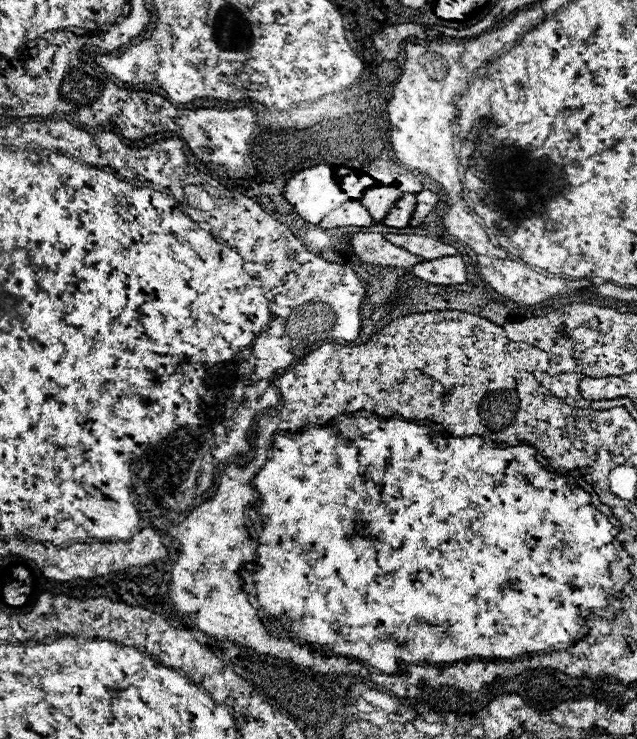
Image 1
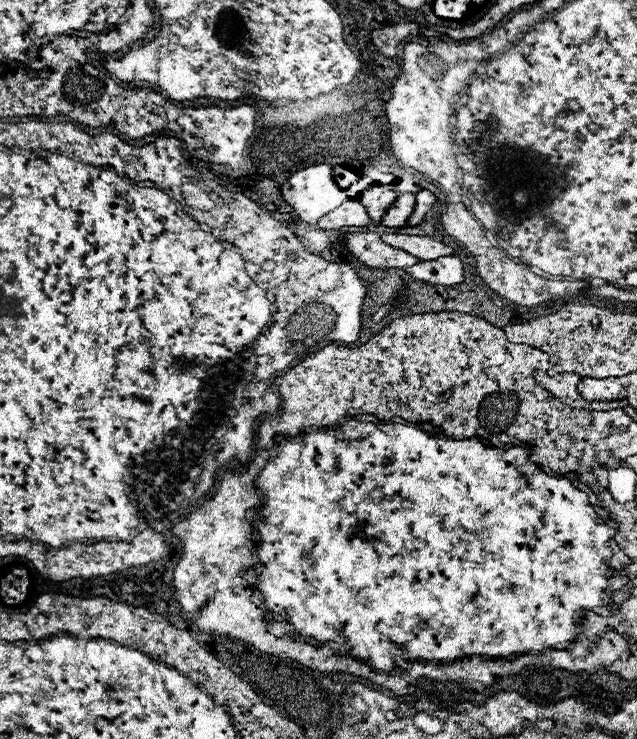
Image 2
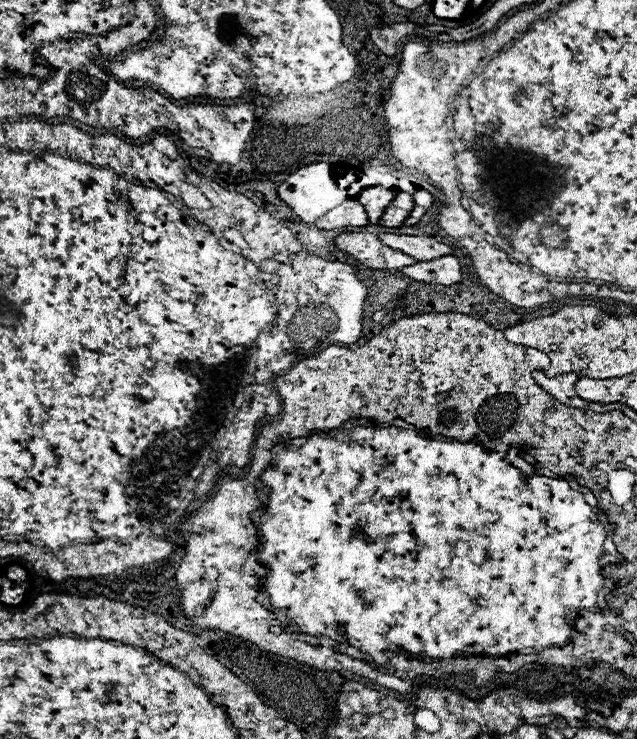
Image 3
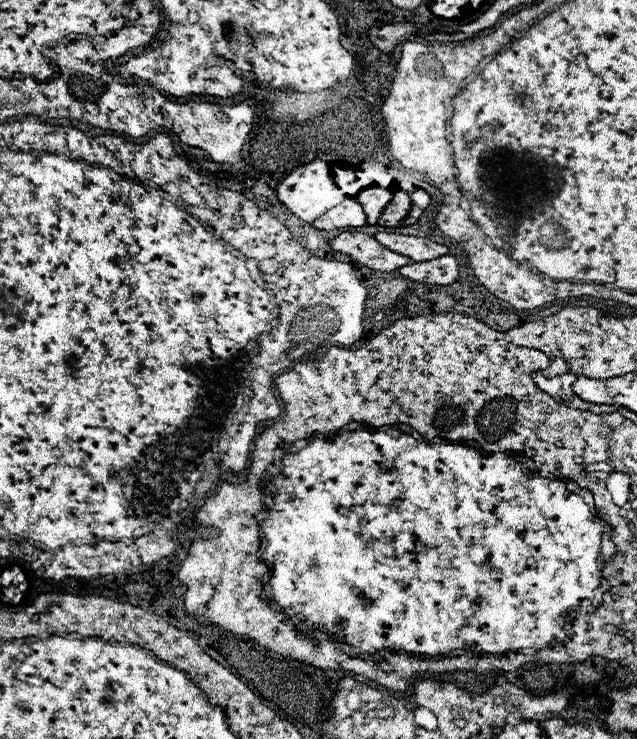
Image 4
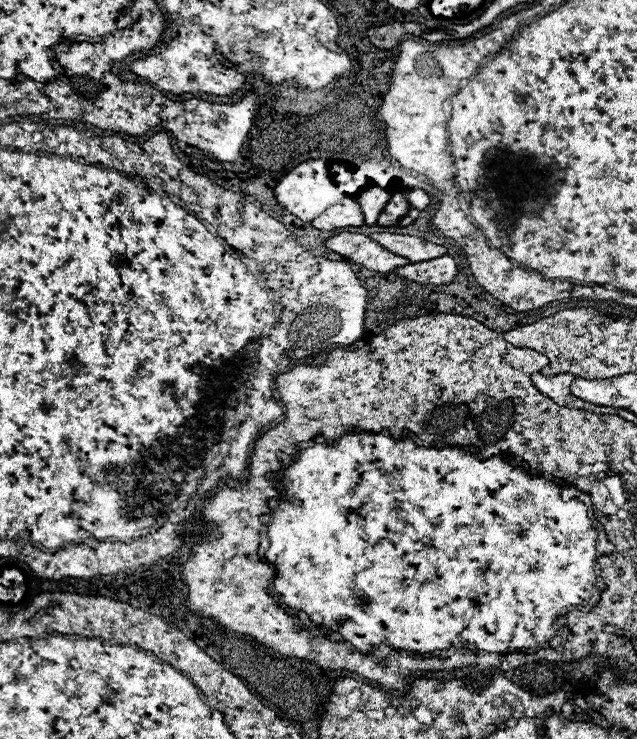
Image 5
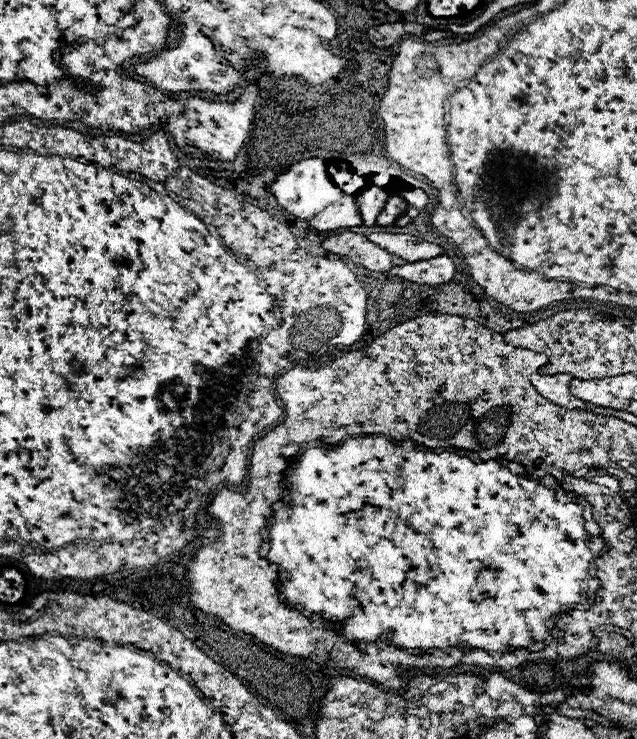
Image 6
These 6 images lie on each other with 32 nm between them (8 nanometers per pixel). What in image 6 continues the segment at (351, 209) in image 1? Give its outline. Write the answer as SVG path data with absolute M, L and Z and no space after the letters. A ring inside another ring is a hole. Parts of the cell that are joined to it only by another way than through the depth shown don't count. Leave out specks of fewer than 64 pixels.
M344 194L338 202L330 204L322 212L318 212L314 218L308 220L308 224L320 232L330 232L336 228L348 228L348 226L360 226L360 214L354 196Z

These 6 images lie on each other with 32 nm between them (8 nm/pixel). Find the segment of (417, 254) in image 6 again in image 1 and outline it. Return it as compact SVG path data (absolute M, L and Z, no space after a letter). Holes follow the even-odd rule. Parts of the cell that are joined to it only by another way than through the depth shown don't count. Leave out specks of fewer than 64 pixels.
M384 234L384 238L400 248L408 248L410 254L418 254L424 260L436 260L438 256L448 256L448 252L458 254L456 248L434 240L430 236L406 236L406 234Z

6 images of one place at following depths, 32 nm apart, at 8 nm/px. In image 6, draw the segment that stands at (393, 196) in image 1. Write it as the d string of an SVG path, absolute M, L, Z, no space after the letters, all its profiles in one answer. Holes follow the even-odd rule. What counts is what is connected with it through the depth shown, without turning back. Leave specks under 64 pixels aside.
M370 186L370 188L364 188L362 192L358 192L354 198L358 202L362 224L374 226L374 220L376 220L378 212L382 210L382 204L386 204L388 194L378 186Z

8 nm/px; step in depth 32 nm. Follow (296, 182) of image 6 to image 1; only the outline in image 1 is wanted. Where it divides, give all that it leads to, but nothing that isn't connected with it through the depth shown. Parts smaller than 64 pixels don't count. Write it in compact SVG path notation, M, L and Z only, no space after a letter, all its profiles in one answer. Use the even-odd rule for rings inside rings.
M326 164L294 174L284 186L284 198L294 206L298 216L310 224L318 224L322 216L348 200L344 190L338 188L332 168Z

